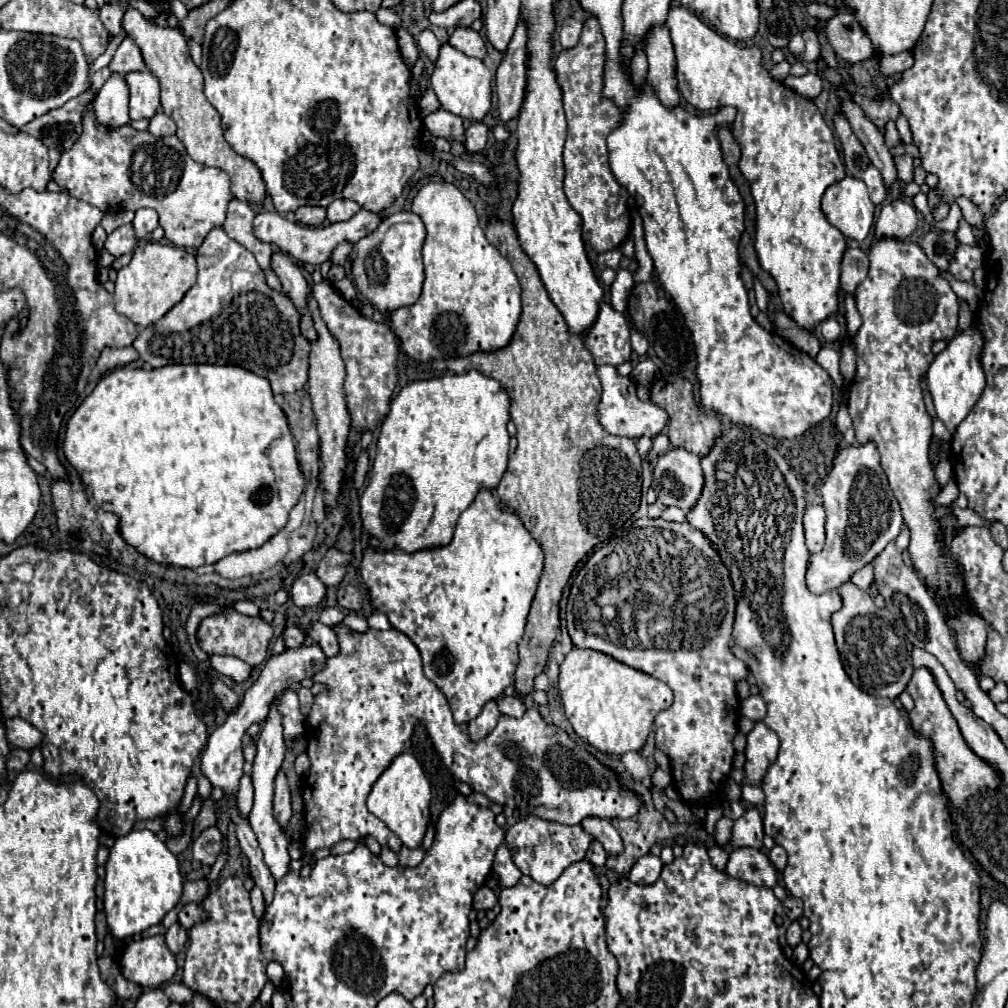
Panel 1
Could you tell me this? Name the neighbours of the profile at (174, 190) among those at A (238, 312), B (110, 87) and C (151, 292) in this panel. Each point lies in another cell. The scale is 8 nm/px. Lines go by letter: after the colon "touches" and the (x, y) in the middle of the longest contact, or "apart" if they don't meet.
A: touches (205, 236)
B: touches (104, 124)
C: touches (181, 247)

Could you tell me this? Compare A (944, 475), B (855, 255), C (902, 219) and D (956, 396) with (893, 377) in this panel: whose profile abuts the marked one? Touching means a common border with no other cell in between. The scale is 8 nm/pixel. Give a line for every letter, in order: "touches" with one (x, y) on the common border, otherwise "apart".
A: touches (935, 479)
B: touches (867, 273)
C: touches (892, 237)
D: touches (929, 366)

